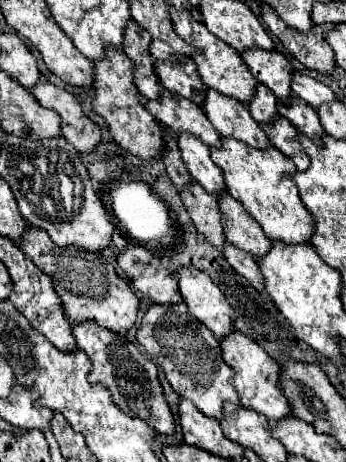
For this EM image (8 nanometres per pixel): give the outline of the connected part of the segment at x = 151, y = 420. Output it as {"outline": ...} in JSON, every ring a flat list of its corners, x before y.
{"outline":[[84,323,80,327,72,327,72,333,76,337,78,349,86,351,86,355,92,359,94,369,88,375,90,383,104,385,112,401,126,413,134,415,142,421,146,421,156,433,162,435,174,435,176,425,170,411,170,405,166,403,160,379,158,379,158,367,152,359,144,357,144,353,124,335,112,335,112,331,104,331,102,327,96,327,96,323]]}

